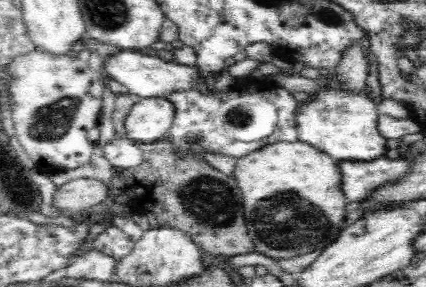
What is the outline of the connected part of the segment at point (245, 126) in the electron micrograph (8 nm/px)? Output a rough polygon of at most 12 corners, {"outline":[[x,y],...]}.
{"outline":[[194,72],[167,136],[240,160],[298,142],[304,102],[272,78],[220,92]]}

